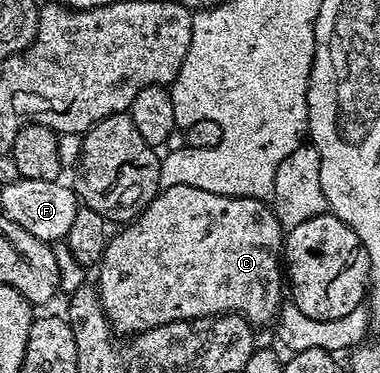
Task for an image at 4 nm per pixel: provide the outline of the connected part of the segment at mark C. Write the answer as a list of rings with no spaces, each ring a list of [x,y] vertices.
[[[176,186],[161,190],[151,200],[151,204],[142,210],[132,222],[110,237],[105,246],[105,254],[96,271],[95,285],[97,293],[101,295],[101,307],[107,316],[109,325],[121,336],[136,336],[150,330],[159,328],[163,324],[183,322],[190,318],[211,318],[218,314],[242,314],[254,327],[260,328],[274,321],[278,310],[283,305],[281,299],[281,286],[283,290],[283,227],[273,215],[272,205],[260,202],[254,198],[236,198],[235,196],[219,196],[215,192],[203,192],[203,188],[190,186]]]

